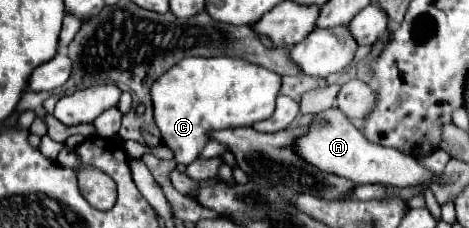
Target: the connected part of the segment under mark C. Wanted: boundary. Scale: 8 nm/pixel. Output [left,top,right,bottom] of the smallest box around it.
[151,58,281,166]

